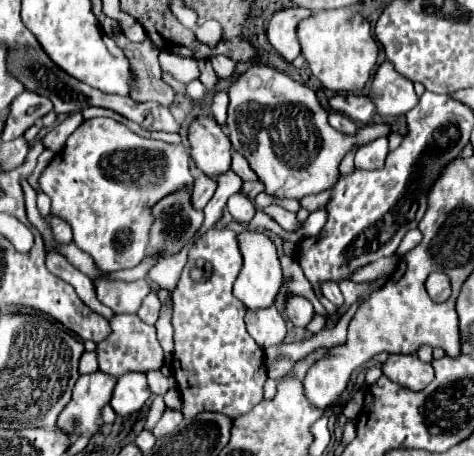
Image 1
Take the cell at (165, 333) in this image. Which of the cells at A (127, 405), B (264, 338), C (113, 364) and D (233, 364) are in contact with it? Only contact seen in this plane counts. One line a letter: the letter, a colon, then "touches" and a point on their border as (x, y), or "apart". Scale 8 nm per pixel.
A: apart
B: apart
C: touches (160, 344)
D: touches (172, 327)

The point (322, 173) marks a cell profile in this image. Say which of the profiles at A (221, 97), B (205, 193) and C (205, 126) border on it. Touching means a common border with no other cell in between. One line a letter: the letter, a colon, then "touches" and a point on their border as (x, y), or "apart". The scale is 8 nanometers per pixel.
A: touches (226, 109)
B: apart
C: touches (228, 138)

